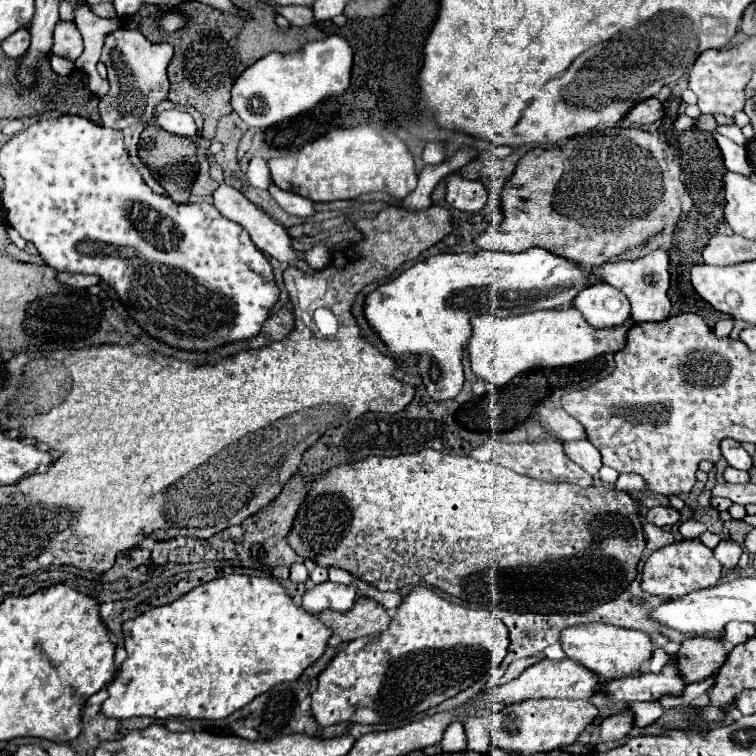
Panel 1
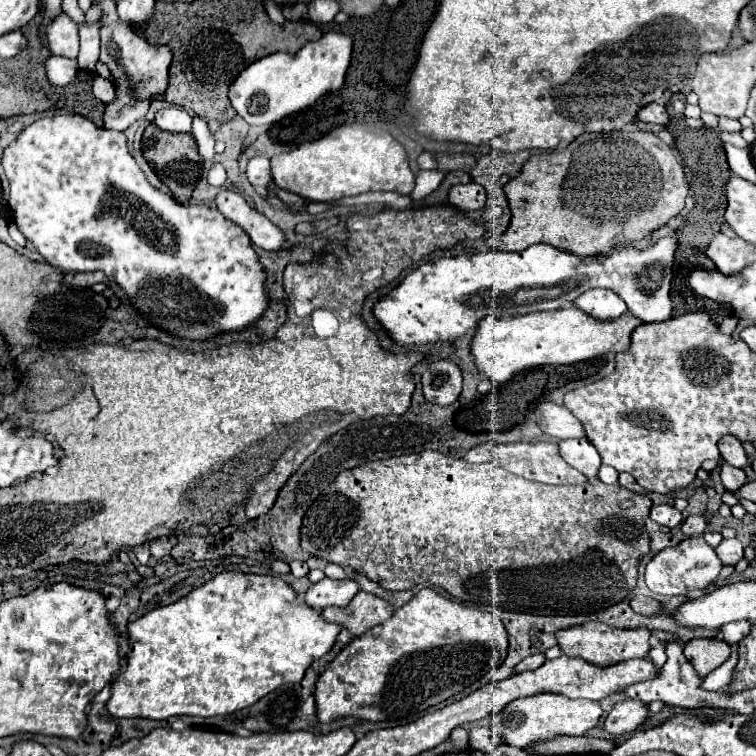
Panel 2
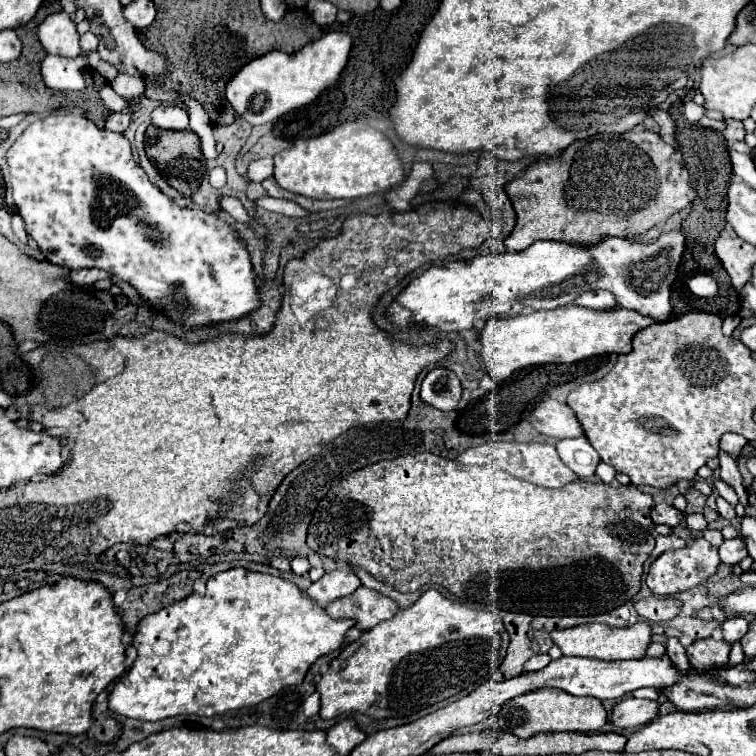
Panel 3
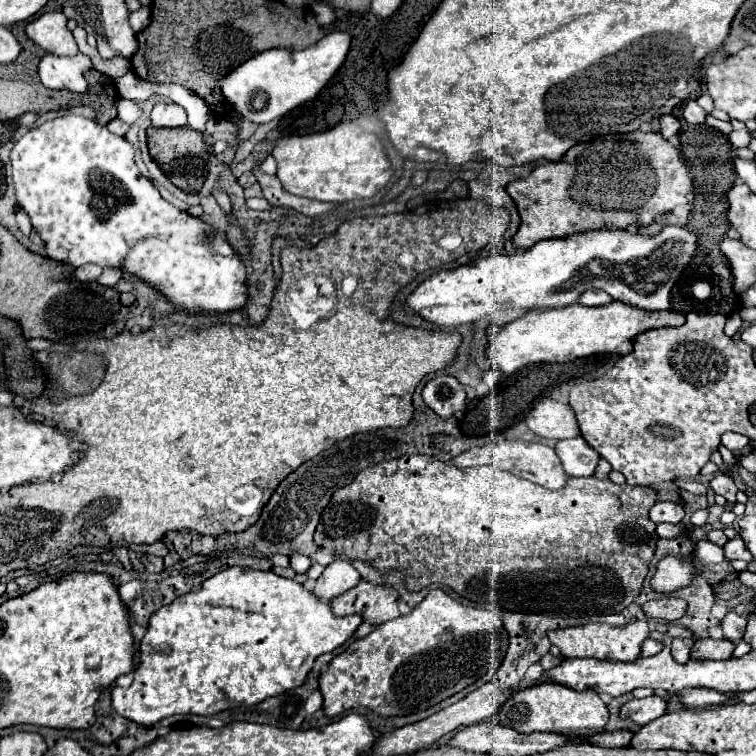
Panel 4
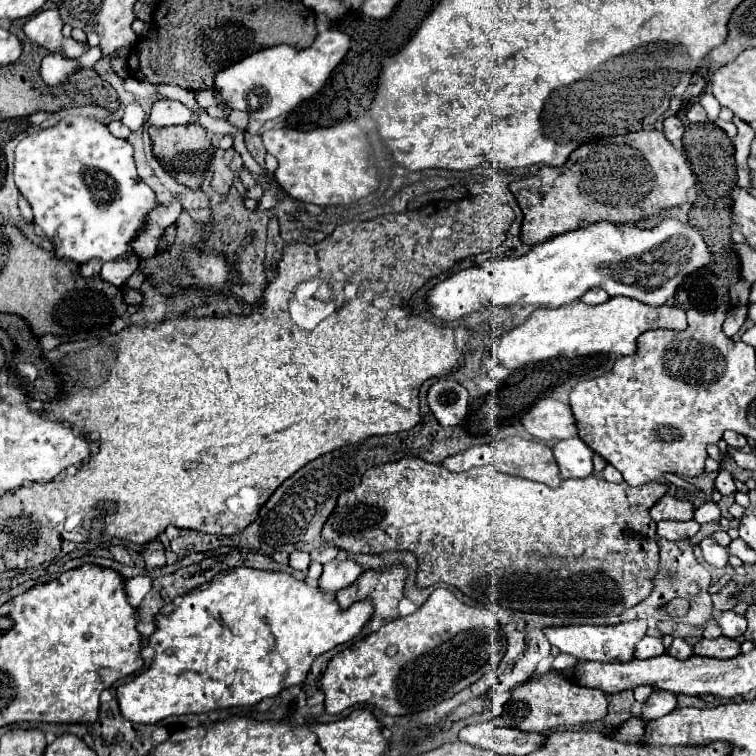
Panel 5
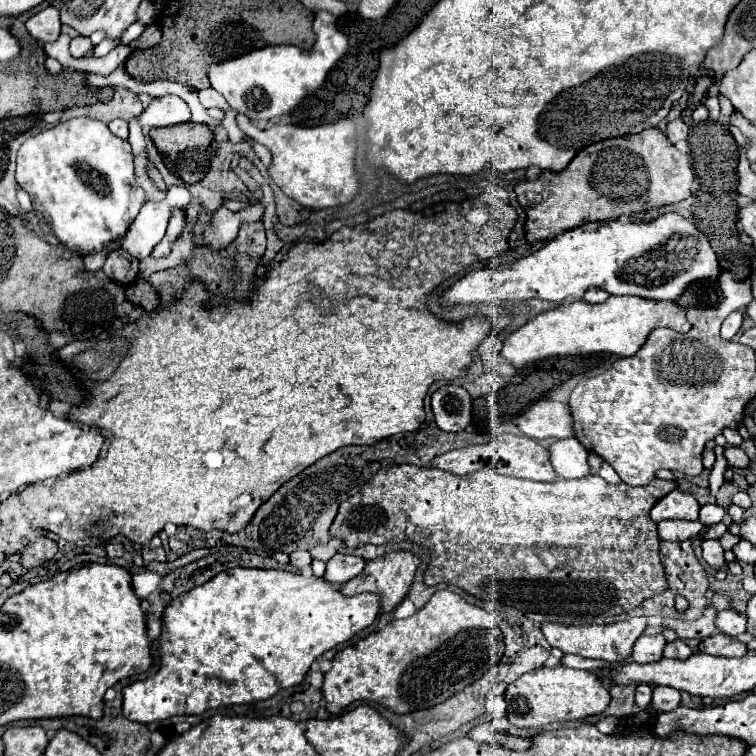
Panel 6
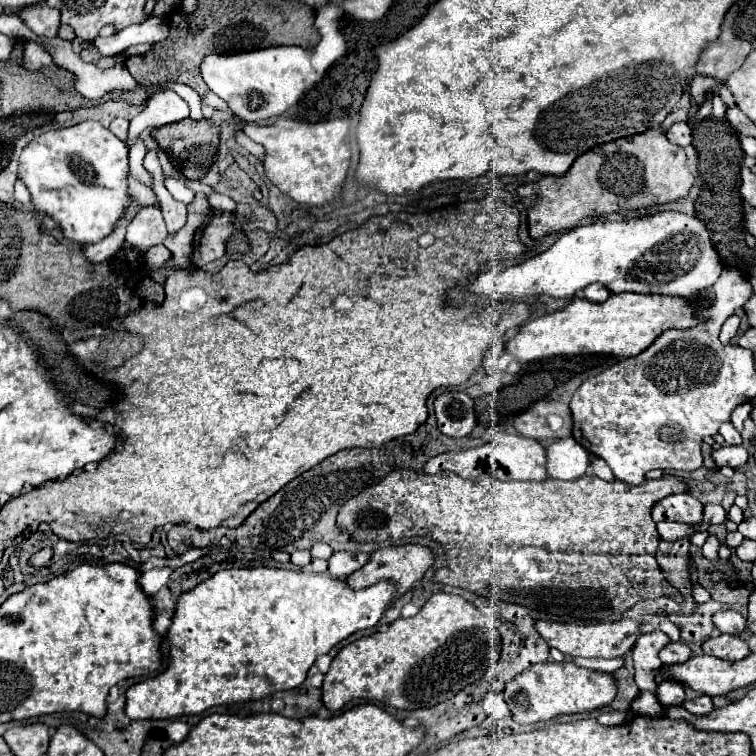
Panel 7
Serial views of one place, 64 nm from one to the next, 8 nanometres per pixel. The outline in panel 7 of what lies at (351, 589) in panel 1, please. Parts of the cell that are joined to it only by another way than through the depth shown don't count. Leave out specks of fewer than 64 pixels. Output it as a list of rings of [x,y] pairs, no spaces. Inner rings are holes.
[[[334,552],[330,556],[330,566],[328,566],[328,574],[334,578],[348,578],[352,572],[356,572],[358,568],[362,568],[368,560],[368,552]]]

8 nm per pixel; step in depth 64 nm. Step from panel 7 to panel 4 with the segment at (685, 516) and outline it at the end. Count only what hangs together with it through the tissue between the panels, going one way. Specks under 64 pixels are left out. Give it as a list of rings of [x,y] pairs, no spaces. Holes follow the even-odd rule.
[[[656,502],[650,508],[650,518],[658,524],[658,522],[670,522],[670,524],[678,524],[684,520],[684,506],[674,504],[674,502]]]

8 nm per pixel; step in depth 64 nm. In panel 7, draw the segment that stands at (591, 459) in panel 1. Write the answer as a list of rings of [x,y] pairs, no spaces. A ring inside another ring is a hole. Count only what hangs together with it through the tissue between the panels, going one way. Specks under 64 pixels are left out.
[[[556,440],[546,450],[546,470],[556,480],[576,480],[588,470],[588,452],[574,440]]]

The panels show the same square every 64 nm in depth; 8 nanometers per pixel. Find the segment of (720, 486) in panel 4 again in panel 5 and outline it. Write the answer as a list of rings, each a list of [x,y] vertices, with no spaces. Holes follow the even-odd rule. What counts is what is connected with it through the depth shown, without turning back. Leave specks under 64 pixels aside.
[[[722,470],[716,478],[716,488],[722,492],[722,494],[730,494],[730,492],[736,492],[736,486],[732,484],[732,474]]]

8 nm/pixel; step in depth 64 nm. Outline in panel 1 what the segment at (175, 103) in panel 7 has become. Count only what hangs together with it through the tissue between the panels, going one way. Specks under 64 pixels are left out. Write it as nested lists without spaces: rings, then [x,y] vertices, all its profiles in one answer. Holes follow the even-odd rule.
[[[180,108],[160,112],[156,116],[156,122],[160,128],[168,130],[170,134],[178,134],[178,136],[194,136],[196,134],[194,118],[186,110],[180,110]]]

